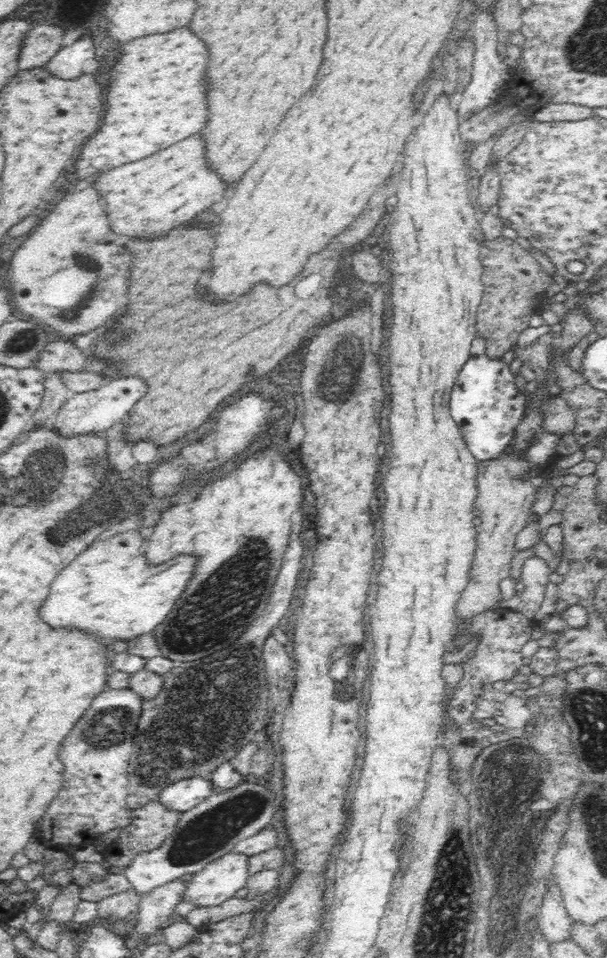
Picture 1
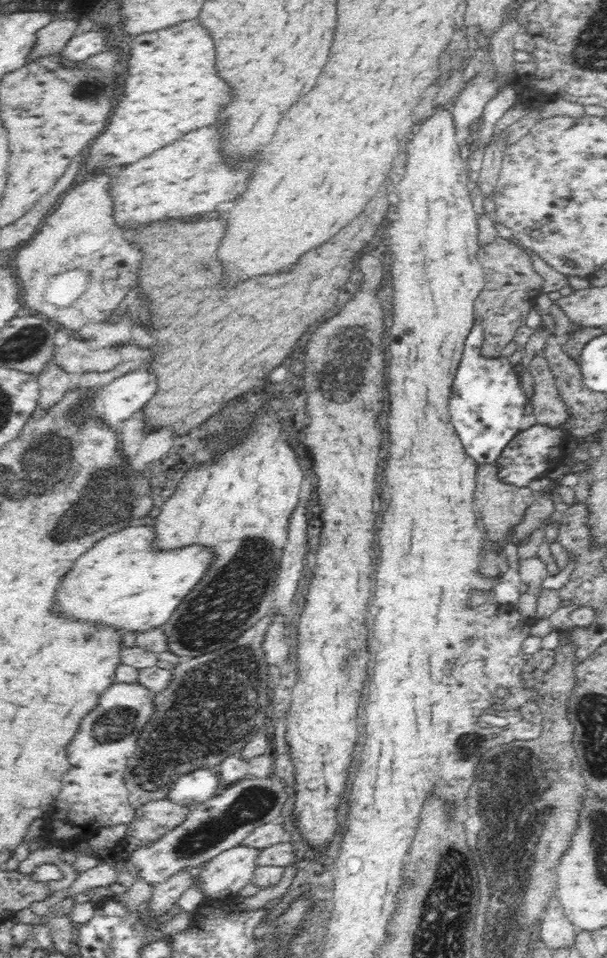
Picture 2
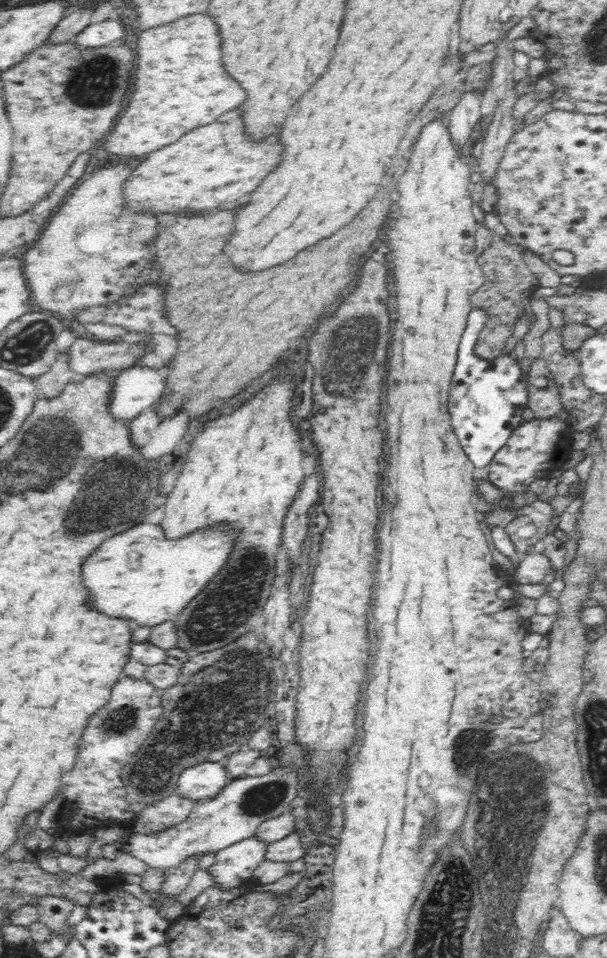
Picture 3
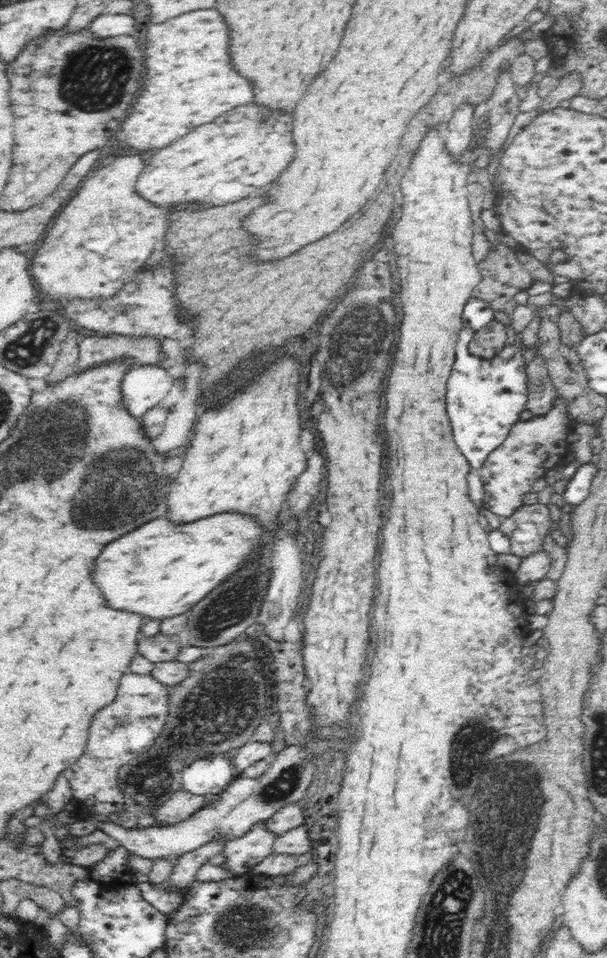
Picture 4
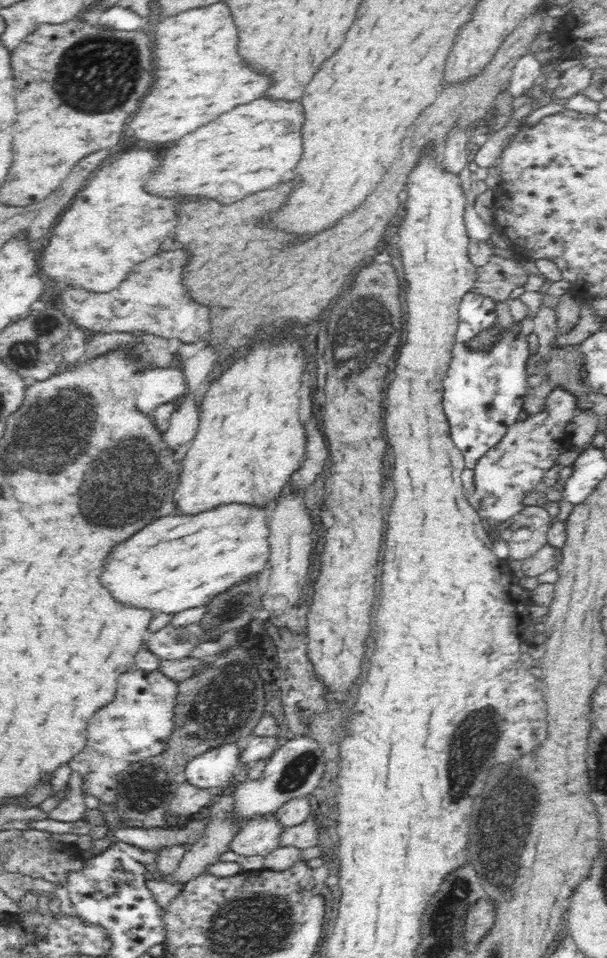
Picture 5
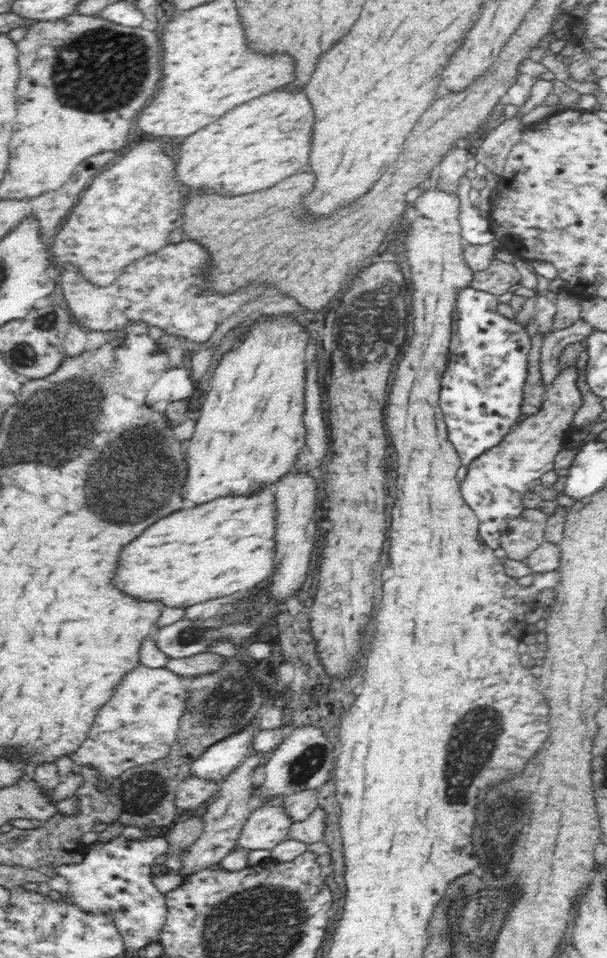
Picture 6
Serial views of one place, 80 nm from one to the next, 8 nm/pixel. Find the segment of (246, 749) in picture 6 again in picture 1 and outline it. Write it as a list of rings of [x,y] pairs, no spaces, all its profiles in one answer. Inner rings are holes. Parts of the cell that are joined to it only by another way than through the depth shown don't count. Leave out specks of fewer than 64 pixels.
[[[194,776],[194,778],[180,780],[180,782],[164,788],[157,800],[167,808],[183,813],[206,800],[213,794],[212,790],[214,788],[209,778]]]

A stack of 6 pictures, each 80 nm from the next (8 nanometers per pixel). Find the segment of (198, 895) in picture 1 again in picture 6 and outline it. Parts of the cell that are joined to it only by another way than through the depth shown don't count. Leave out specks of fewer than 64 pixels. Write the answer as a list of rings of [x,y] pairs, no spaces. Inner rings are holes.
[[[280,802],[258,806],[246,819],[236,847],[271,851],[288,838],[292,823]]]

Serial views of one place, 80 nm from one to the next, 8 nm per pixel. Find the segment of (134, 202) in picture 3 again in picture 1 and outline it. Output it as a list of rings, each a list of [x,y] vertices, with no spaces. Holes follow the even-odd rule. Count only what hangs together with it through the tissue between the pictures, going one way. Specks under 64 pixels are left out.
[[[190,136],[166,150],[160,150],[140,162],[124,164],[102,172],[96,178],[96,190],[106,202],[106,214],[110,228],[116,234],[130,238],[166,236],[172,228],[188,222],[196,214],[222,200],[226,184],[208,168],[204,154],[204,142],[200,136]]]

